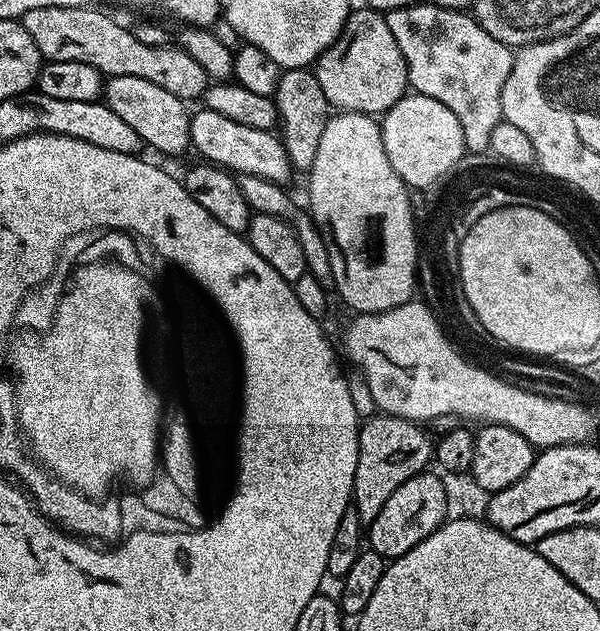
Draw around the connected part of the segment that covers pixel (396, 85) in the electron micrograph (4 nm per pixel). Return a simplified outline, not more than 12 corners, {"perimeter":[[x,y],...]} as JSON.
{"perimeter":[[349,12],[314,71],[333,109],[388,112],[409,91],[387,15]]}

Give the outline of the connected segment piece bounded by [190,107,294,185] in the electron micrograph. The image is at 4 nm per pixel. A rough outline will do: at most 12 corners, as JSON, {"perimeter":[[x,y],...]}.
{"perimeter":[[214,110],[191,113],[191,147],[207,163],[287,185],[277,133]]}

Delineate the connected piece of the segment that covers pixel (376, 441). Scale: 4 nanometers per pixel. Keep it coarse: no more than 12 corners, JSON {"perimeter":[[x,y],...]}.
{"perimeter":[[417,421],[360,424],[352,504],[361,525],[433,460]]}

